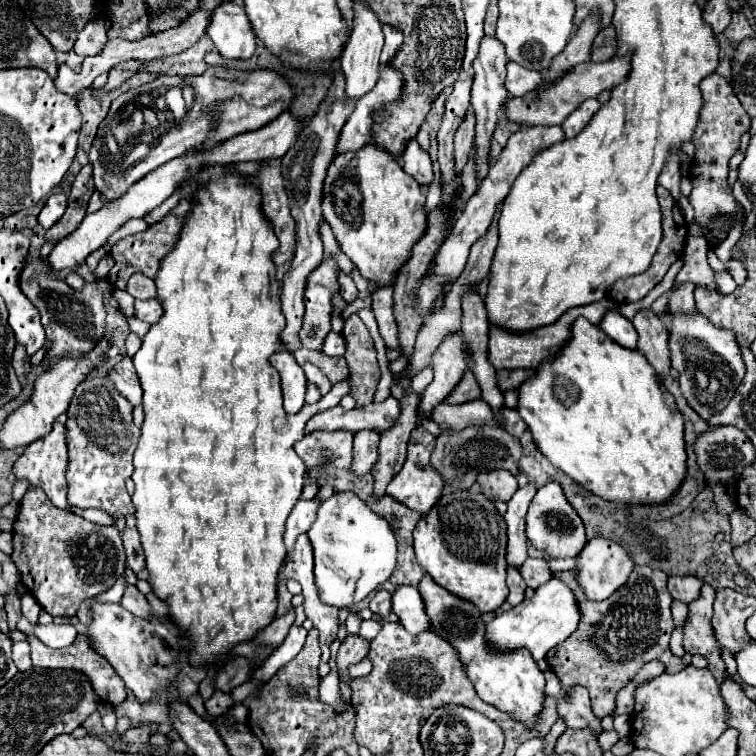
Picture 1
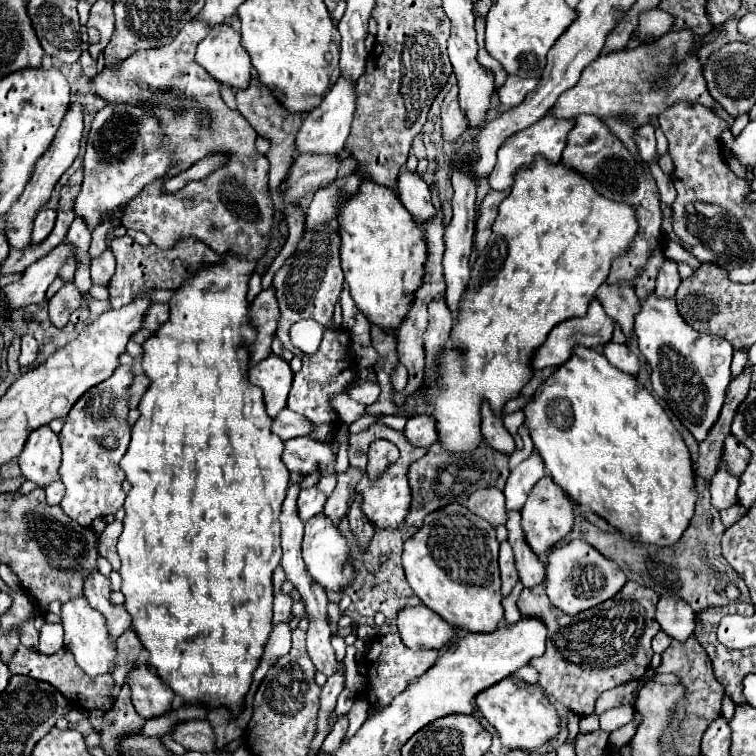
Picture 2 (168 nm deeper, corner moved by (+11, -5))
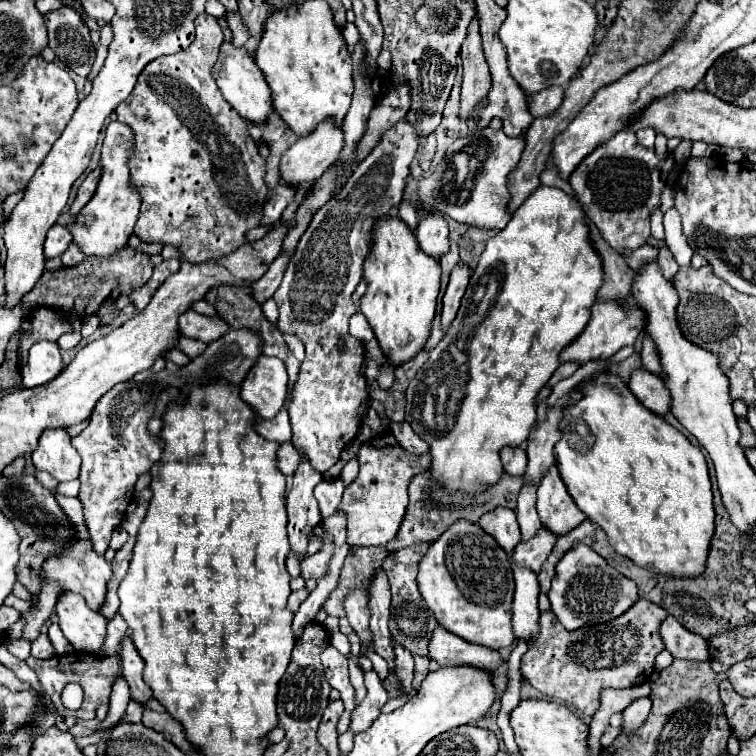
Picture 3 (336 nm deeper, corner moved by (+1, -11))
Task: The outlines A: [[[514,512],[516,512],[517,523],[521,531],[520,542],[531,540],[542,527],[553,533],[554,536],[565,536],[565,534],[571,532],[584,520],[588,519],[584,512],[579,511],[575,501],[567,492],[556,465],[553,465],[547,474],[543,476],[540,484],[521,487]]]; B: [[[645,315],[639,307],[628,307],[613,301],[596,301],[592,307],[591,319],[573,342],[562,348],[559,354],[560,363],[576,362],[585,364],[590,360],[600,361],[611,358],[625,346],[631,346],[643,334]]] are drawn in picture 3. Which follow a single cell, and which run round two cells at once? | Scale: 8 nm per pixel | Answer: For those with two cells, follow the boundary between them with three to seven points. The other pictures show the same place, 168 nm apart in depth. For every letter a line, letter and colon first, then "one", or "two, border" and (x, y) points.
A: two, border (538, 485), (535, 490), (535, 509), (542, 526)
B: one

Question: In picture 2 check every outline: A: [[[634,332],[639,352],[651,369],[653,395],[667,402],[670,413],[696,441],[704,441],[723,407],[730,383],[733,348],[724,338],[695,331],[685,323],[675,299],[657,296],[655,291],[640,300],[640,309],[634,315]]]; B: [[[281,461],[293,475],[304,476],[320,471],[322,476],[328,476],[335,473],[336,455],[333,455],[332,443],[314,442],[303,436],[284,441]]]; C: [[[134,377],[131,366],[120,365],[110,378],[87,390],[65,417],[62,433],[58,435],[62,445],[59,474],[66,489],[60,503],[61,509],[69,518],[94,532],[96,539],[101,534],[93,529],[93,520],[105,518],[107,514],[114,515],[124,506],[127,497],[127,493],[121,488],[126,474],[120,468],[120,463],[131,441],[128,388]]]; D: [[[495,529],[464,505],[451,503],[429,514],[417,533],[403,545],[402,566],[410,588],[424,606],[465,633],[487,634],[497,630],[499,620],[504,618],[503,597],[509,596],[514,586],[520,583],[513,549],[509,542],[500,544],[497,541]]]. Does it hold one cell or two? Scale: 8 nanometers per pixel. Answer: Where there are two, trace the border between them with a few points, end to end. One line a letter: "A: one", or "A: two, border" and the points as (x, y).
A: one
B: one
C: one
D: two, border (500, 544), (497, 552), (497, 564), (501, 580), (500, 593), (503, 596)

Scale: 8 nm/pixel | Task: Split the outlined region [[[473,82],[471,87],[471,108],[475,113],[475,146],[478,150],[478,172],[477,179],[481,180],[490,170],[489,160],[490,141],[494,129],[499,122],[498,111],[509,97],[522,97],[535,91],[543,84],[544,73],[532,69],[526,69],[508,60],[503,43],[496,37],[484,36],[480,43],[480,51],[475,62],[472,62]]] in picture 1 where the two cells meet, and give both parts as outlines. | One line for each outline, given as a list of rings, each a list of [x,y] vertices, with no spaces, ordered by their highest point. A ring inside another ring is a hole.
[[[484,36],[480,43],[480,51],[475,62],[472,62],[473,82],[471,87],[471,108],[475,113],[475,146],[478,150],[478,172],[477,179],[481,180],[490,170],[491,162],[489,160],[490,141],[492,140],[494,129],[499,122],[498,111],[503,107],[506,99],[509,99],[509,93],[506,90],[505,79],[507,74],[506,64],[509,63],[506,55],[506,49],[503,43],[496,37]]]
[[[512,61],[506,64],[506,69],[505,86],[509,97],[522,97],[543,84],[544,73],[526,69]]]

